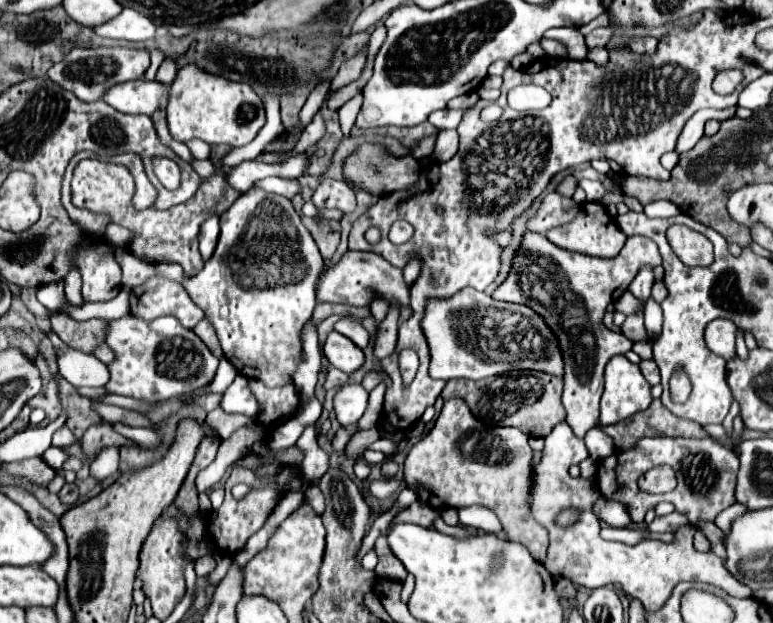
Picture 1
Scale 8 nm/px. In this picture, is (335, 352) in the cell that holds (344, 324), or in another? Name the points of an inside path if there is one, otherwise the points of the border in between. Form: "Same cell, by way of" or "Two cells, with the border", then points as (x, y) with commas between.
Two cells, with the border (335, 330), (338, 331), (338, 333), (341, 333), (342, 335), (348, 337), (350, 341), (353, 341), (362, 350)

